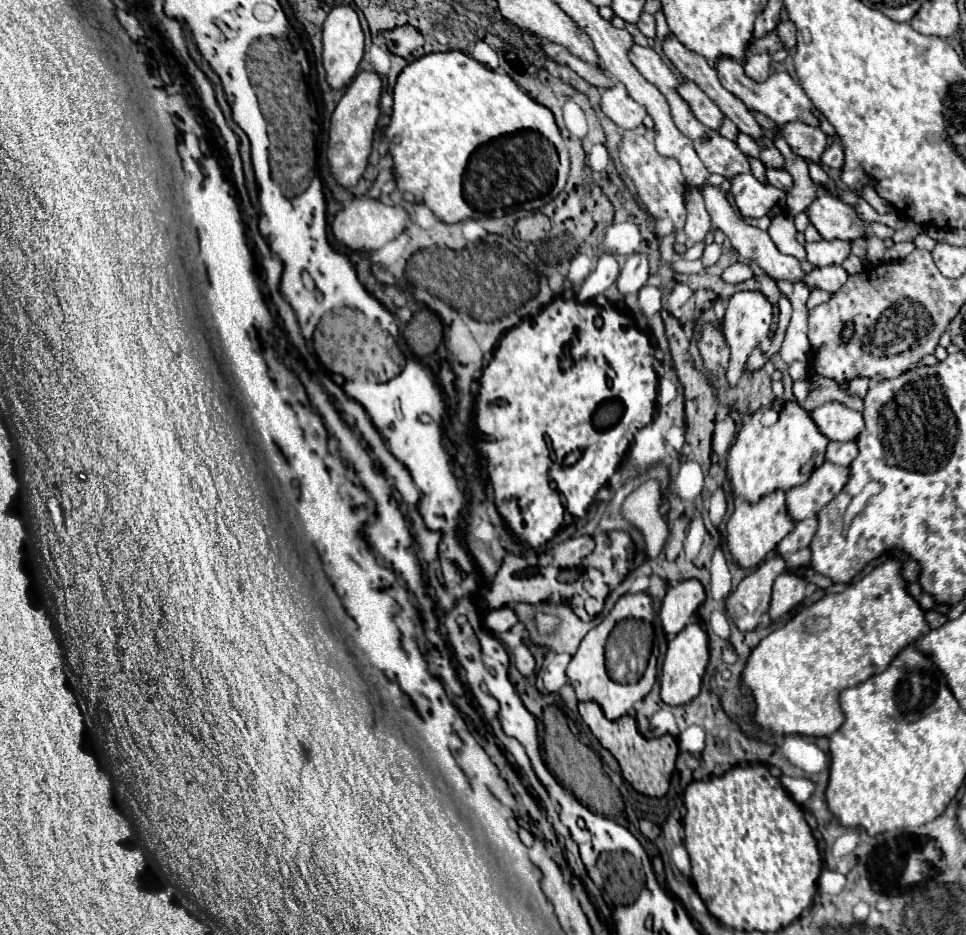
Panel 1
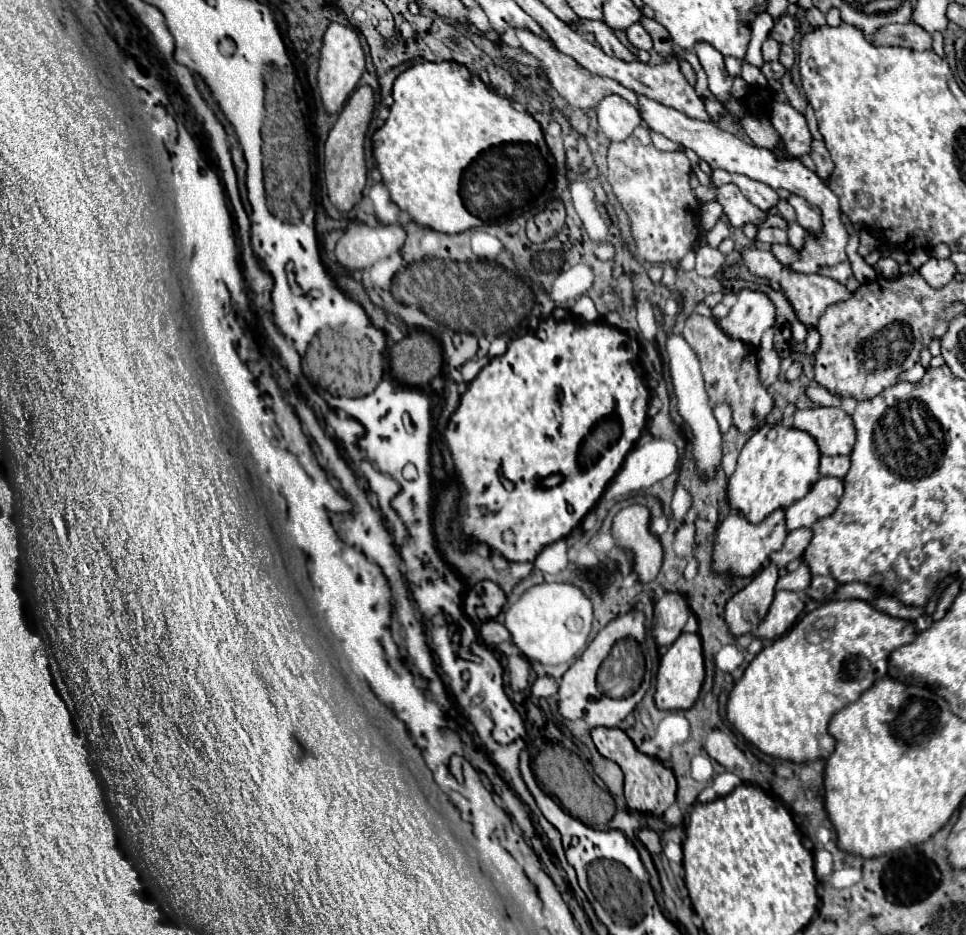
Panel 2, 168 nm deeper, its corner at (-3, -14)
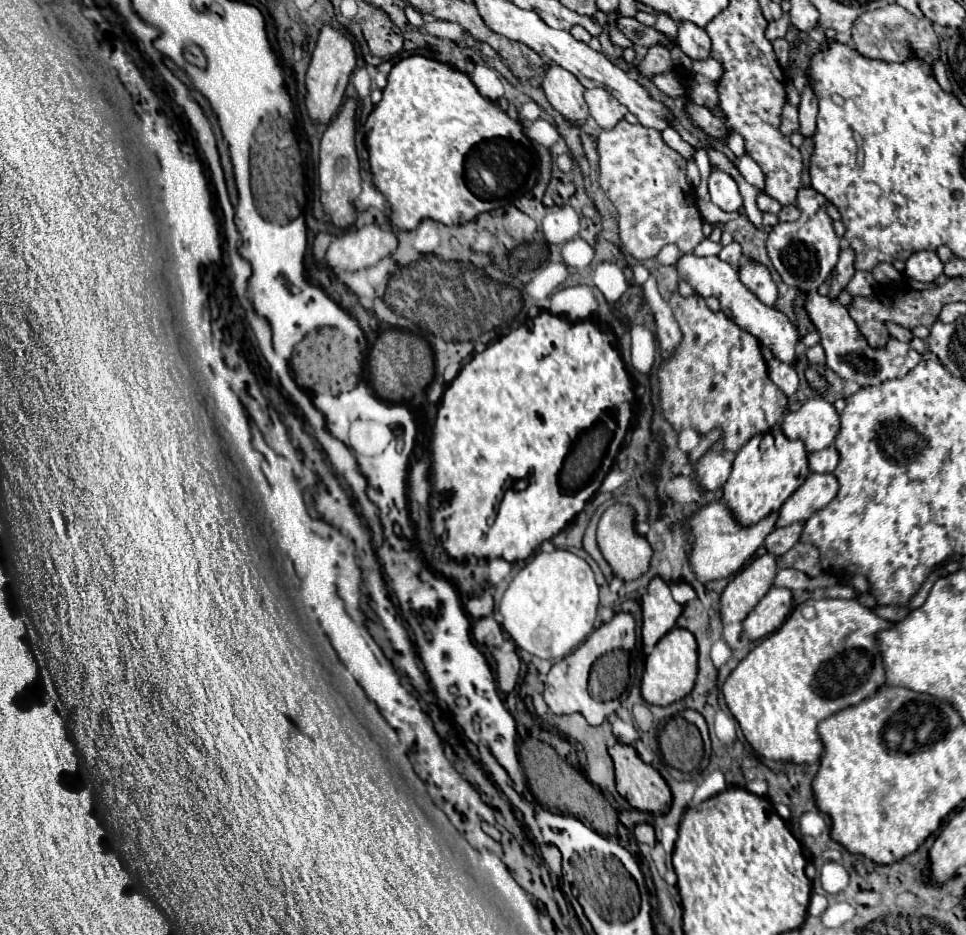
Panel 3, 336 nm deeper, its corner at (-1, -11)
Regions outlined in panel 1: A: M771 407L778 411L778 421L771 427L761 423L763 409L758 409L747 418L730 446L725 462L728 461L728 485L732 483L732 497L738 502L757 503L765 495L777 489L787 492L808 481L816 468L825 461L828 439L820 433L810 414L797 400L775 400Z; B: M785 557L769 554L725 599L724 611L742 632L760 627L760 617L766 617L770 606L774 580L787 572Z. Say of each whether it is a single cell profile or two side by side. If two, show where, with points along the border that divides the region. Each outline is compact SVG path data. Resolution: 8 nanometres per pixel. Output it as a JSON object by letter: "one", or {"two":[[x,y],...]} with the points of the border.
{"A":"one","B":"one"}

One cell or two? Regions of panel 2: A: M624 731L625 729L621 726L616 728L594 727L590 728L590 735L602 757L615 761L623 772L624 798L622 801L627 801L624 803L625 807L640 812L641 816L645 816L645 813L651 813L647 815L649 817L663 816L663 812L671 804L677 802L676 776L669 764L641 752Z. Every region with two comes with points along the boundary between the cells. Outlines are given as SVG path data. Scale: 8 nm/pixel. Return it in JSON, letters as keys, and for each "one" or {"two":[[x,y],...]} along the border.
{"A":"one"}

